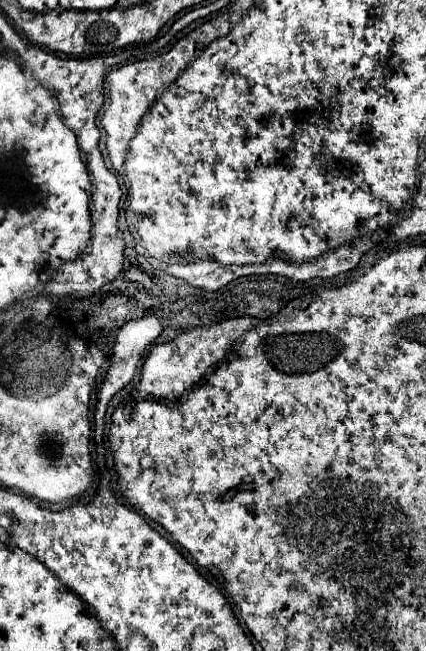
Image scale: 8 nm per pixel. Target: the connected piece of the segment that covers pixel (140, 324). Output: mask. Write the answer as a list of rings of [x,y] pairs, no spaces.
[[[143,316],[139,320],[131,320],[131,322],[125,322],[117,334],[117,340],[115,340],[115,346],[113,346],[113,360],[111,360],[111,368],[109,368],[109,374],[105,376],[99,392],[97,392],[97,412],[95,412],[95,434],[103,434],[105,430],[105,412],[107,412],[107,404],[111,402],[113,394],[117,394],[121,388],[125,388],[133,378],[135,378],[135,372],[137,372],[137,366],[141,362],[141,356],[143,356],[143,350],[145,346],[153,344],[163,332],[163,324],[157,316]]]

